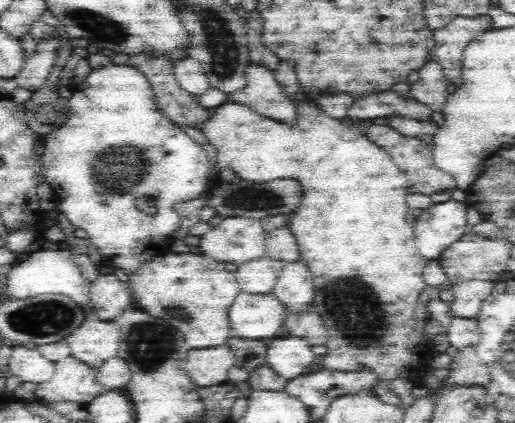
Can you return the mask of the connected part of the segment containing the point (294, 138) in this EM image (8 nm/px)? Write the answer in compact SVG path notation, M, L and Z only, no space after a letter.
M300 99L297 103L300 125L296 129L262 117L238 103L228 101L214 109L209 119L198 125L202 141L213 149L204 194L210 191L212 182L216 182L226 169L250 184L297 179L302 184L303 197L300 208L291 213L289 226L299 245L299 260L311 269L314 282L312 305L326 327L326 354L321 355L322 367L334 371L372 372L384 384L398 377L421 383L437 351L434 341L426 341L426 327L431 318L428 303L420 301L420 295L426 285L424 270L429 259L418 251L414 222L406 221L408 178L388 153L363 135L361 128L344 126L340 120L331 119L309 101Z

